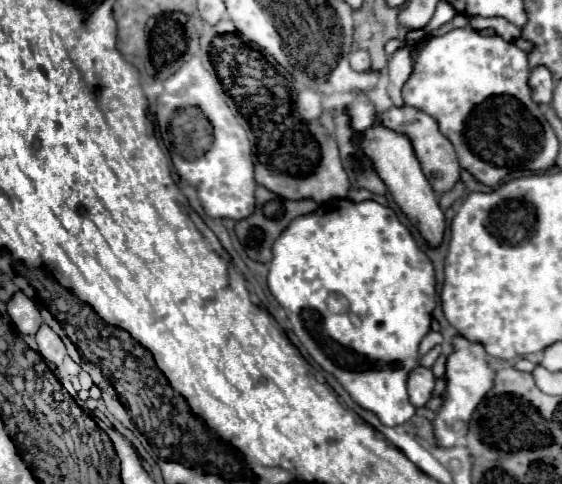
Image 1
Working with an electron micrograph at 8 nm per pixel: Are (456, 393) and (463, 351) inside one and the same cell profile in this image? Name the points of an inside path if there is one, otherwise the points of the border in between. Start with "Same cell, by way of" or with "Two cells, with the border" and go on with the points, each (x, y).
Same cell, by way of (451, 373)

